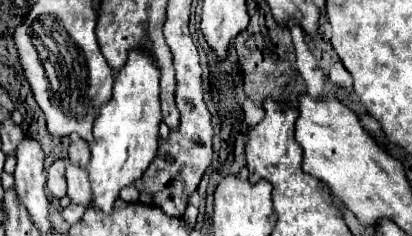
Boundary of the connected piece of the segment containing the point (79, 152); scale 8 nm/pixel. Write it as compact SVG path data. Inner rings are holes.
M76 138L70 142L68 146L68 156L70 156L70 162L80 166L80 168L86 168L88 166L88 160L90 160L90 150L88 150L88 142L84 142L82 138Z

